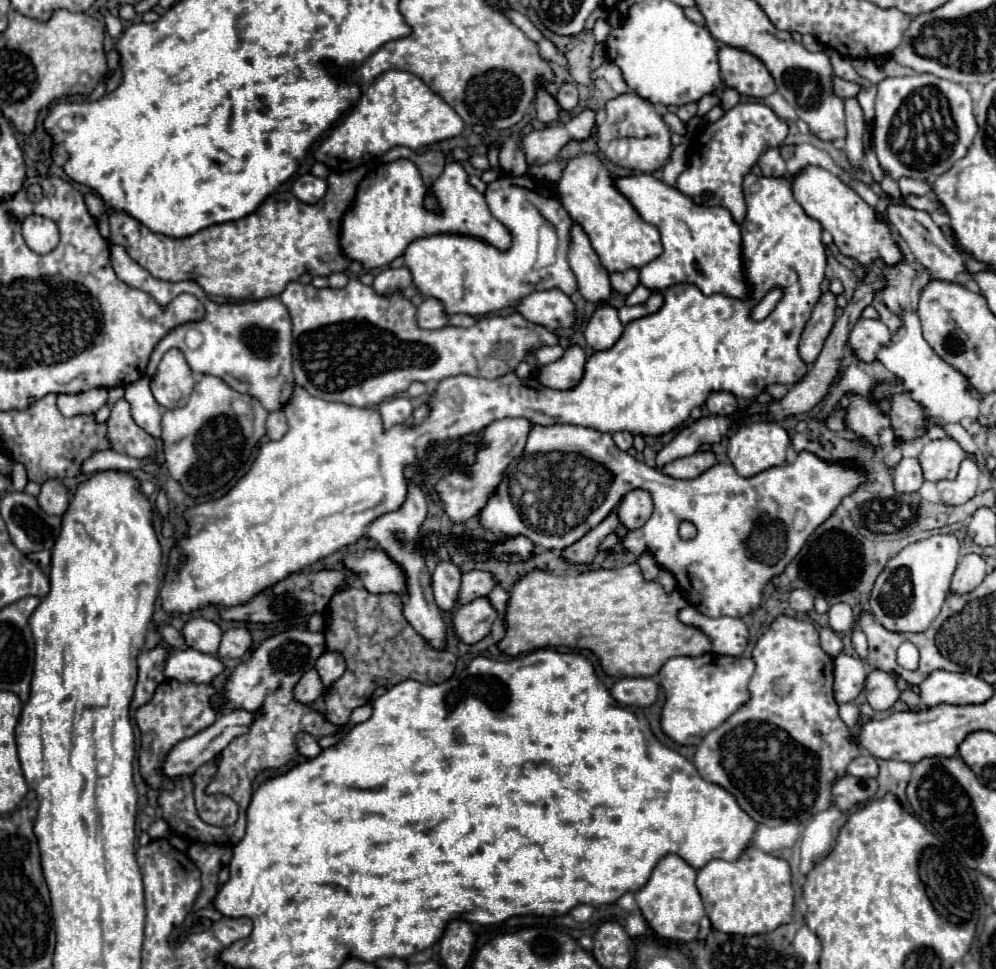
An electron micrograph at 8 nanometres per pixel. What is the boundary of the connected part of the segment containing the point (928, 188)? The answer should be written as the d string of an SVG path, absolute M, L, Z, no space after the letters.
M901 178L899 188L903 196L933 196L933 186L929 182L917 182L913 178Z

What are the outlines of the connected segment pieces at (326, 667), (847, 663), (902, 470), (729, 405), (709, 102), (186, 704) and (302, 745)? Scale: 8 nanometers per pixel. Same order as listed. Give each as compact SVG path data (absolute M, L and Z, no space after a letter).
M325 652L325 654L319 658L315 670L319 672L319 678L321 678L321 682L323 682L323 686L325 686L325 692L327 692L327 690L343 676L343 672L347 670L347 666L345 666L345 660L343 660L339 654Z
M839 654L833 662L835 662L835 684L833 684L835 700L839 704L853 702L865 686L863 660L857 656Z
M903 458L893 472L893 482L895 490L899 492L917 492L923 484L923 470L917 458Z
M715 392L715 394L711 394L707 398L705 406L715 416L729 416L729 414L735 414L737 408L739 408L737 398L731 392Z
M707 94L699 100L699 116L705 116L709 112L709 108L713 108L715 104L719 104L719 96L717 94Z
M165 680L163 684L157 686L151 702L147 702L145 706L141 706L137 710L135 720L141 730L139 770L149 786L159 788L159 790L167 790L173 786L171 784L173 780L163 776L163 772L161 772L165 756L177 742L209 728L215 722L215 718L217 718L217 708L213 706L215 696L219 696L219 694L211 684L191 684L191 682L183 684L179 680Z
M299 734L297 748L299 748L299 754L305 756L305 758L315 758L321 752L321 746L307 734Z

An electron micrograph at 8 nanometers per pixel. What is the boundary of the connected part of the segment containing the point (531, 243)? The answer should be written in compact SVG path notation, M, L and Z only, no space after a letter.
M501 175L491 184L487 184L487 190L483 194L491 212L503 212L503 226L509 230L513 240L509 250L497 250L495 246L489 246L479 238L461 234L423 236L407 246L405 260L407 268L413 274L413 284L425 296L439 298L449 314L463 312L471 316L483 316L489 312L499 312L507 306L515 306L521 298L535 290L559 288L565 294L573 294L577 290L577 280L567 260L569 244L565 234L561 234L561 238L565 240L561 240L559 244L557 262L541 270L531 270L535 264L533 256L537 254L537 232L539 224L543 222L543 216L537 206L529 202L527 188L521 186L527 184L527 176L529 175L517 178L513 175Z

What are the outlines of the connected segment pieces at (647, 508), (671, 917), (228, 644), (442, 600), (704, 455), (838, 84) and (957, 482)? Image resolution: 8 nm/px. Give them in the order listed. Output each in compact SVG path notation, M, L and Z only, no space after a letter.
M631 490L625 494L625 498L619 504L619 518L621 522L633 530L641 528L653 512L653 500L647 490Z
M669 854L659 860L649 882L639 892L635 892L641 914L661 938L683 940L683 942L691 942L697 938L699 920L705 916L705 910L695 886L695 878L697 878L695 868L691 868L683 858Z
M231 628L223 634L219 656L221 658L241 658L253 644L251 632L247 628Z
M439 562L433 572L433 594L441 610L455 610L459 588L461 588L461 570L451 562Z
M695 452L691 456L685 456L685 458L679 458L671 464L667 464L663 468L663 474L669 474L673 478L697 478L713 464L715 464L713 452Z
M833 78L833 90L839 98L847 100L847 98L855 98L861 92L861 86L857 82L849 82L849 80L841 80L841 78Z
M965 458L963 468L959 468L959 474L955 480L937 482L937 490L949 496L947 500L943 500L943 504L957 506L957 504L965 504L967 500L971 500L977 490L977 480L979 480L979 466L973 460Z

